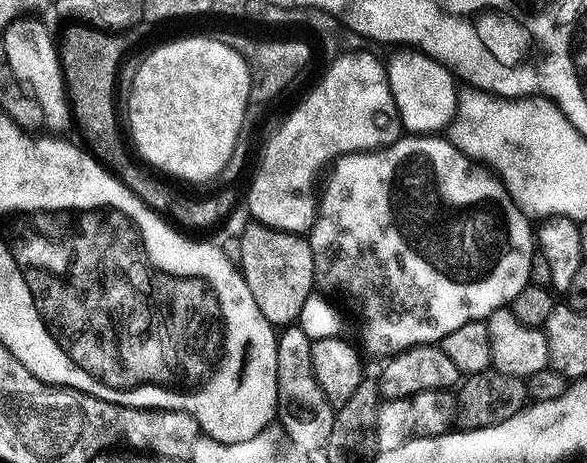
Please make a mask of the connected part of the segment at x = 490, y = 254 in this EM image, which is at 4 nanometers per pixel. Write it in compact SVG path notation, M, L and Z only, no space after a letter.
M403 136L383 150L373 150L365 154L346 154L338 159L329 174L330 179L327 180L326 187L320 190L318 217L308 231L308 241L314 257L316 286L322 292L339 290L340 293L347 294L362 309L362 318L366 321L366 334L380 349L397 352L407 350L409 346L441 343L442 338L448 336L448 332L469 322L483 321L489 318L492 312L509 307L514 297L523 288L531 285L530 269L532 256L536 252L536 230L531 219L527 218L526 213L510 199L497 177L471 160L464 152L457 150L449 137Z

